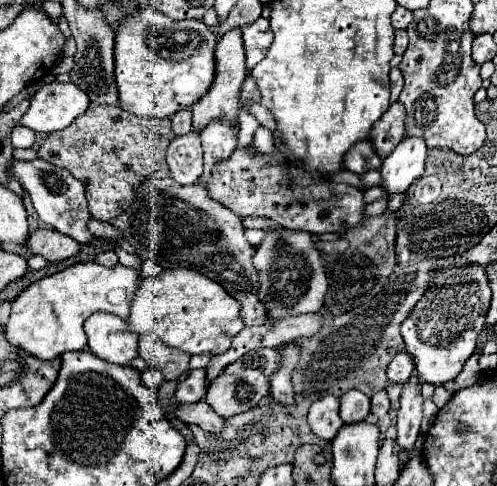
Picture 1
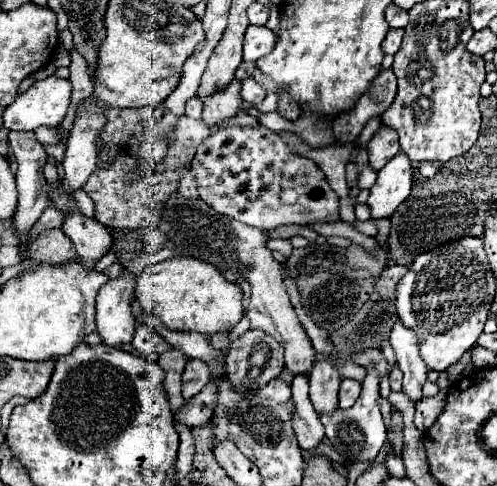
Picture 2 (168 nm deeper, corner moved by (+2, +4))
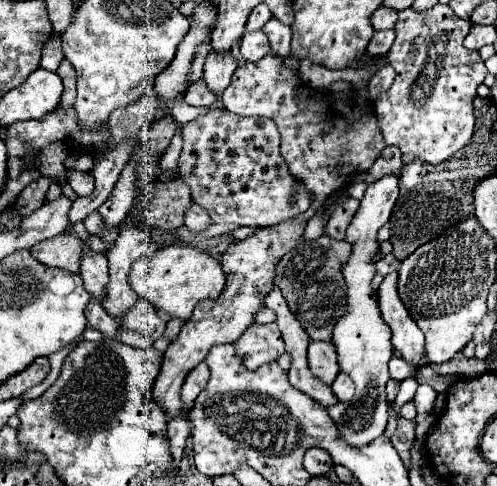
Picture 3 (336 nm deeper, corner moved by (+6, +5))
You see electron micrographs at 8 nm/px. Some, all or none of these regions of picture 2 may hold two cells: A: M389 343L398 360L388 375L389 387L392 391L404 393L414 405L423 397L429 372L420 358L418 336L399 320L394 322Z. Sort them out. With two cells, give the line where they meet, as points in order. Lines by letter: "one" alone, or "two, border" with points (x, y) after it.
A: two, border (398, 364), (397, 367), (402, 374), (401, 391)

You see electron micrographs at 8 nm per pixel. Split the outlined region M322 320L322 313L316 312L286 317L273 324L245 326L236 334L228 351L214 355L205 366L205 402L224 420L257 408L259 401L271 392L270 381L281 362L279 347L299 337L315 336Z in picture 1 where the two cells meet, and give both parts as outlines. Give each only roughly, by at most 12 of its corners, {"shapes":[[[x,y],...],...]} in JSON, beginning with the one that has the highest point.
{"shapes":[[[322,313],[245,326],[228,351],[205,366],[210,386],[228,365],[255,349],[315,336]],[[279,348],[245,353],[207,386],[224,420],[271,392]]]}

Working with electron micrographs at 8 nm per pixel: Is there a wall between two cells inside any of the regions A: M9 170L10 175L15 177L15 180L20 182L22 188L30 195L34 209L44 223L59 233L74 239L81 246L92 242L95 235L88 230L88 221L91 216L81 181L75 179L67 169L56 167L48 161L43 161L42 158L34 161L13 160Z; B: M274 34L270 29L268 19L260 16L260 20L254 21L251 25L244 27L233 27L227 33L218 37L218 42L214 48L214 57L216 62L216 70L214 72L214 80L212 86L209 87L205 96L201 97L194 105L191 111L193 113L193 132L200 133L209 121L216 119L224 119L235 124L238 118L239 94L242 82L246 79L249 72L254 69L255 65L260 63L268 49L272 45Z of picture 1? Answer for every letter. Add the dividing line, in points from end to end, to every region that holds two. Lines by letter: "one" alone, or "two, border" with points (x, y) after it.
A: one
B: two, border (241, 28), (245, 65), (249, 71)

